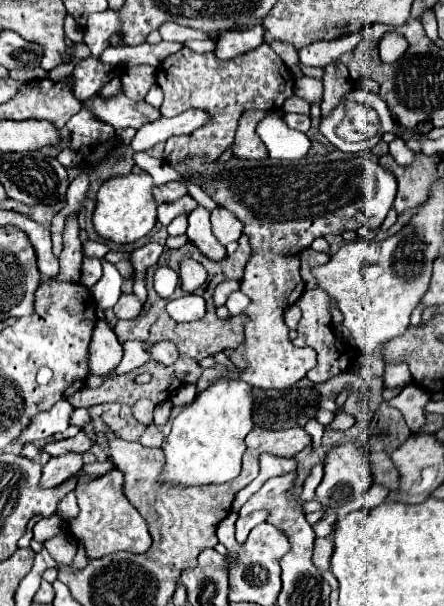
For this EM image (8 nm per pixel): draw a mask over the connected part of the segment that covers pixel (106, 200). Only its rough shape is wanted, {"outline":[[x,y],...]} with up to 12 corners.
{"outline":[[142,169],[98,189],[98,235],[134,243],[156,223],[152,177]]}

